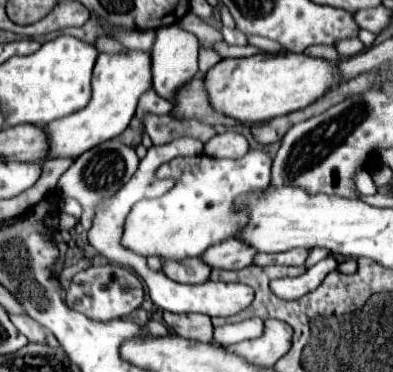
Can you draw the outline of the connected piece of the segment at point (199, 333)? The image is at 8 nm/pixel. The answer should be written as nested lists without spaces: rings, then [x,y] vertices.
[[[164,313],[164,325],[176,333],[178,337],[184,339],[194,339],[200,343],[210,343],[212,339],[212,323],[208,315],[200,315],[200,313]]]

